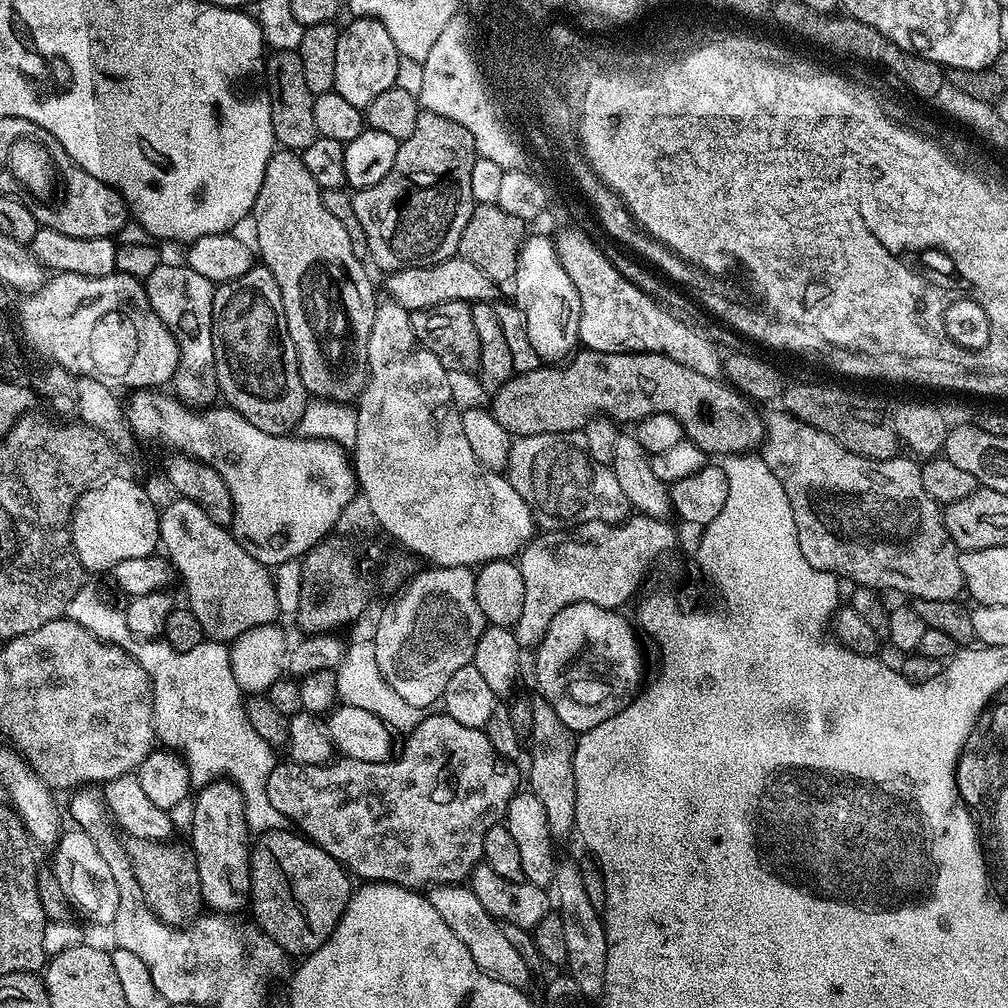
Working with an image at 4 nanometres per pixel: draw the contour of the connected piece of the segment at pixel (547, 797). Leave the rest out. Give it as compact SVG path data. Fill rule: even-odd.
M536 694L531 697L534 710L534 730L530 737L532 757L528 760L527 787L536 795L538 802L546 810L546 818L550 822L553 837L560 838L571 833L576 826L576 783L574 782L574 750L577 737L558 718L554 706L546 702L546 698Z

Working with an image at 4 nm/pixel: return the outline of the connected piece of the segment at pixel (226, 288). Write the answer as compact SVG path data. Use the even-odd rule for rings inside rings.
M253 266L238 278L215 285L212 293L212 337L216 363L216 387L223 403L233 408L250 426L266 430L266 434L286 436L297 431L310 394L304 389L298 366L298 354L290 338L286 314L282 306L282 290L263 266Z

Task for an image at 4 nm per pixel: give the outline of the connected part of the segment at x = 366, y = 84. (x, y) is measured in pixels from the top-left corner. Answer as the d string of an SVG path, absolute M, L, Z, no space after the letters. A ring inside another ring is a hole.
M352 18L349 21L348 25L340 28L336 65L334 66L334 91L342 94L342 98L346 98L346 102L350 102L350 106L367 110L370 102L374 102L374 98L378 98L378 94L397 87L396 75L400 72L402 57L400 51L394 46L393 40L390 39L390 34L386 34L386 26L381 20Z

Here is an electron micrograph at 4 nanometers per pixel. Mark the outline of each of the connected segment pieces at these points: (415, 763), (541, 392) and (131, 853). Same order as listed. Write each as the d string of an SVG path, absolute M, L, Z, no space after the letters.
M439 714L439 716L425 715L422 723L407 733L405 740L408 741L404 744L404 754L400 758L398 756L387 760L385 764L358 762L347 758L340 758L335 762L326 764L277 763L276 769L273 770L266 782L266 794L270 794L270 802L274 806L274 810L278 810L278 814L286 814L288 821L295 825L303 835L307 836L313 844L317 844L322 850L326 850L326 854L330 854L330 858L334 858L343 864L353 877L361 876L359 878L361 881L398 884L401 888L413 890L423 889L427 884L435 886L467 881L476 865L483 861L486 830L490 830L490 826L501 823L507 817L510 798L518 791L519 784L516 783L519 780L521 783L522 780L521 773L520 776L516 773L517 765L513 761L503 760L498 754L498 750L494 750L494 746L490 746L490 738L486 738L483 728L459 725L454 718L445 714Z
M580 350L575 353L567 361L566 366L541 366L530 370L529 372L518 372L512 375L501 388L495 389L494 395L496 396L492 400L490 405L490 411L493 418L503 426L508 432L508 435L515 438L518 436L533 436L534 434L562 434L563 432L579 432L583 429L584 425L589 420L593 419L597 415L596 412L601 408L601 413L604 413L607 417L610 417L613 421L621 422L620 420L632 420L631 422L639 422L646 419L650 414L670 414L674 418L678 418L678 422L684 428L684 434L687 439L691 440L693 444L696 444L705 454L716 455L716 458L723 458L730 456L734 452L747 452L755 449L765 439L766 426L765 423L760 420L759 416L752 410L747 399L736 390L736 388L729 386L727 383L722 382L719 379L707 376L706 374L698 374L698 370L690 370L690 366L682 366L682 362L674 362L674 358L666 358L661 352L590 352L587 350Z
M132 840L127 845L128 858L134 868L134 878L150 902L150 910L162 922L177 926L187 925L202 912L198 862L187 843L172 844L163 840Z

